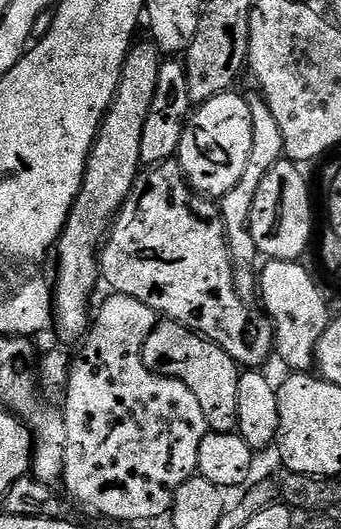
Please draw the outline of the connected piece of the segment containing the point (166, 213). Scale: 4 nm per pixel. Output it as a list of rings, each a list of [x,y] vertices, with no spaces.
[[[176,160],[161,162],[137,175],[135,184],[115,215],[109,233],[99,250],[101,278],[115,294],[143,300],[162,319],[183,324],[201,337],[223,348],[238,364],[257,368],[275,350],[273,323],[260,309],[249,311],[234,278],[233,257],[225,239],[225,225],[216,201],[202,196],[190,186]]]

